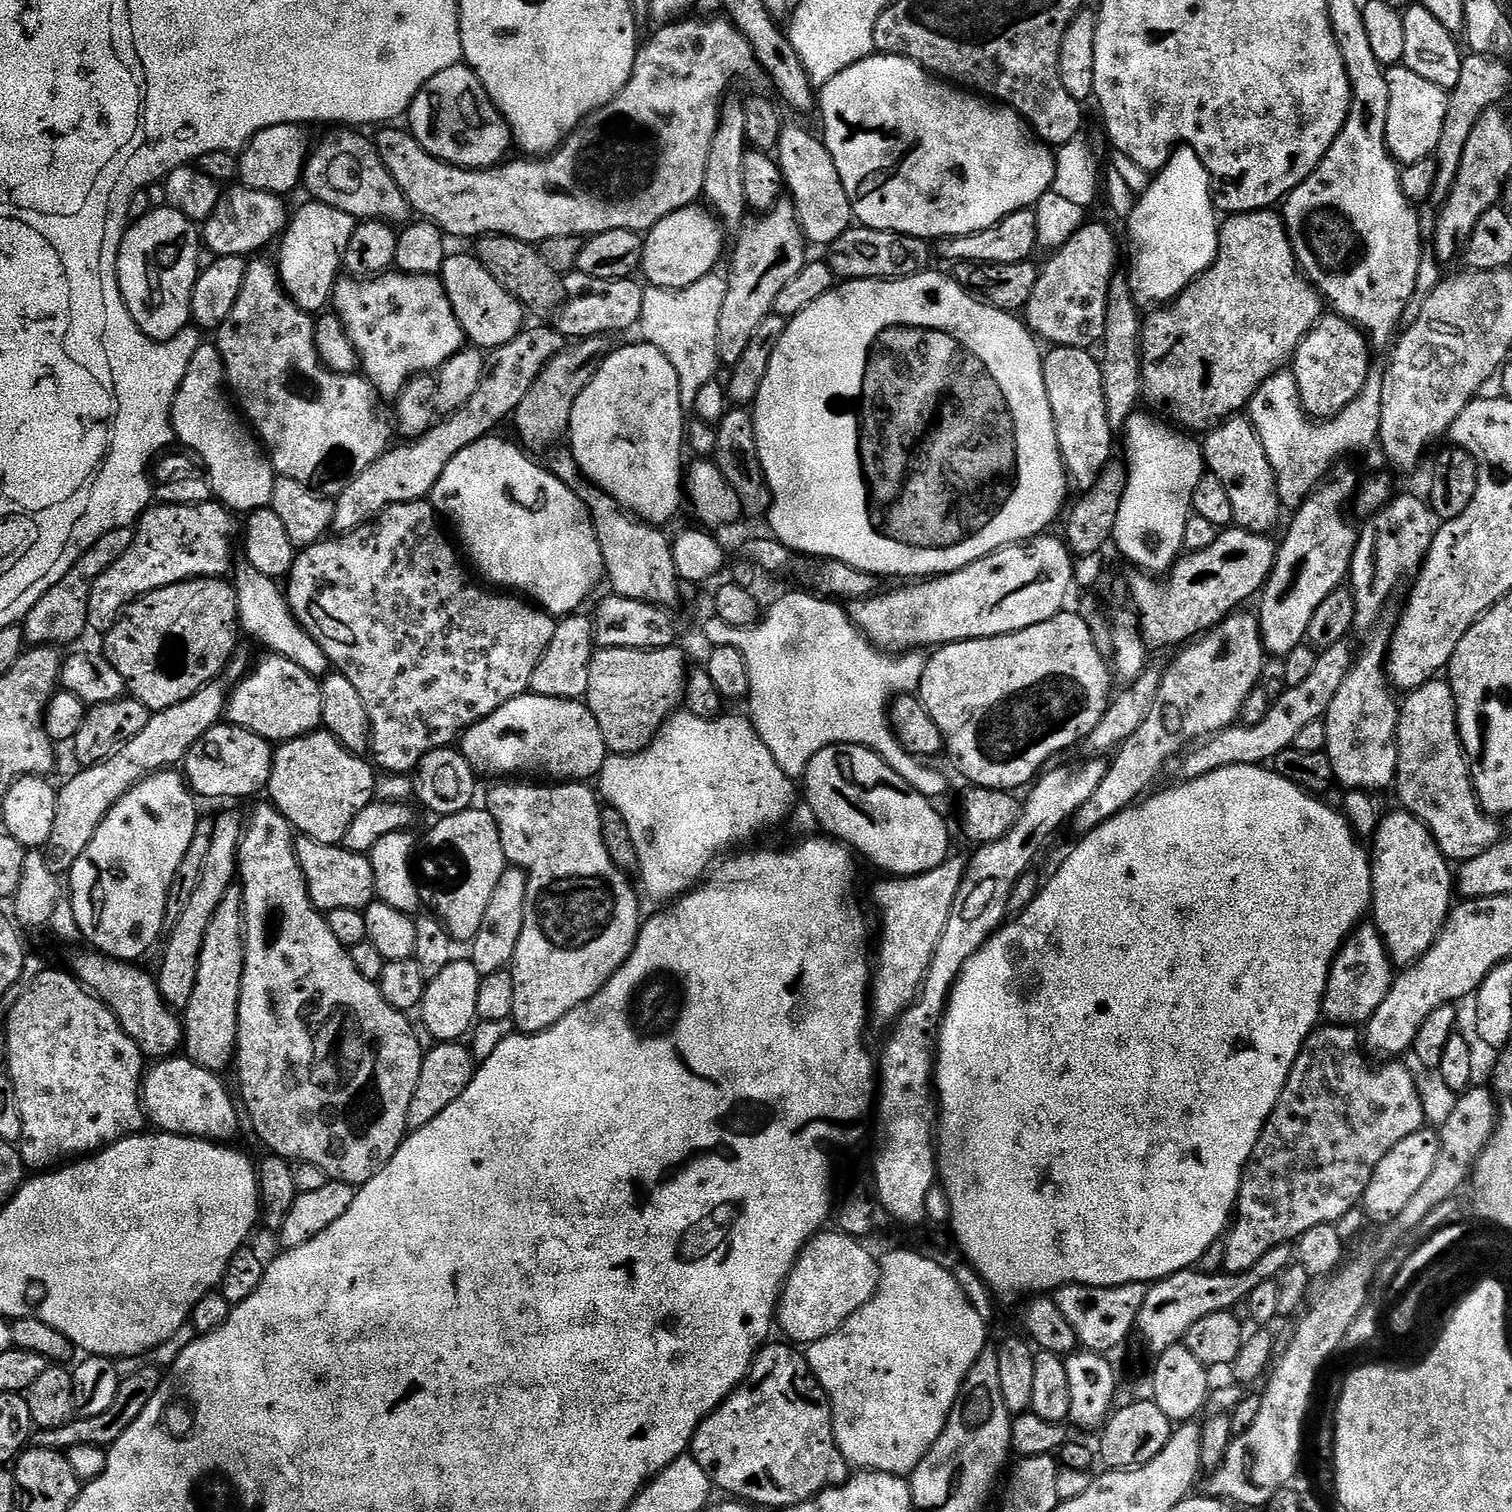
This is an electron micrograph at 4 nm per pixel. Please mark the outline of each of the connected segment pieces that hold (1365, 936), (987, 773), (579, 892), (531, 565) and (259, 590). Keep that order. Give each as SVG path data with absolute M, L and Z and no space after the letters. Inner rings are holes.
M1366 925L1357 927L1332 963L1322 1010L1323 1017L1331 1024L1355 1027L1367 1023L1386 998L1395 980L1394 965L1380 932L1375 925Z
M1065 610L1038 626L1030 626L1026 630L1018 630L1014 634L939 645L924 661L918 698L922 702L922 706L926 706L926 714L930 714L930 718L934 718L934 726L938 726L938 730L942 730L946 756L956 763L957 770L969 780L969 785L977 788L1017 790L1016 788L1022 787L1023 784L1031 785L1041 775L1042 769L1045 767L1043 764L1051 756L1056 756L1059 752L1066 751L1067 748L1074 747L1075 749L1090 735L1108 709L1110 703L1108 691L1111 690L1112 684L1114 685L1114 676L1110 671L1109 661L1098 650L1098 646L1094 646L1094 637L1090 634L1090 626L1086 626L1086 622L1075 611Z
M496 782L488 792L487 811L491 812L492 817L498 822L498 834L502 842L502 850L506 854L509 865L519 866L526 870L524 881L524 917L522 918L522 932L518 934L516 949L512 955L510 971L514 978L514 1010L512 1011L511 1021L521 1033L544 1032L550 1026L554 1026L570 1010L582 1006L602 986L606 986L614 973L619 970L630 958L630 954L636 945L636 939L640 933L642 915L640 916L640 900L636 897L636 892L632 889L629 873L624 872L610 858L606 846L602 842L602 822L600 813L602 811L601 801L597 793L588 789L589 785L584 782L520 782L524 784L512 784L516 782Z
M493 434L478 442L474 442L470 446L466 446L466 450L462 450L457 454L448 463L446 470L442 470L442 478L438 478L438 482L434 486L430 503L443 519L445 516L452 523L453 530L460 535L460 540L464 543L465 549L463 548L463 551L466 553L466 556L466 551L468 551L468 556L472 559L473 566L489 580L489 582L487 581L489 585L500 586L496 584L505 584L506 587L512 588L508 590L516 594L523 594L529 601L535 602L539 607L543 608L550 616L563 618L573 615L577 610L583 609L580 607L583 606L584 599L595 590L596 583L602 580L604 576L602 550L598 546L598 538L595 532L592 531L592 515L588 513L588 509L580 501L580 496L574 494L574 490L570 490L570 486L566 486L560 481L545 465L543 468L542 465L535 464L532 461L535 459L523 447L517 446L515 443L513 443L514 445L507 444L506 441L499 440L498 437L499 435Z
M246 562L237 563L234 568L234 576L235 572L234 587L243 635L257 640L260 644L265 644L269 648L267 650L269 653L294 662L294 666L302 666L302 670L306 670L306 674L317 678L327 676L330 665L326 654L322 650L322 646L318 646L318 642L314 642L314 638L310 638L307 630L293 618L292 611L288 608L285 589L277 581L254 570L254 566L250 566Z

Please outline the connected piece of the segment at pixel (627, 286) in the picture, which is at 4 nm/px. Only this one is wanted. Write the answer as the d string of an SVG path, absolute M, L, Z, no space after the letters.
M573 271L565 275L562 280L564 295L566 299L558 309L558 315L554 320L556 331L565 338L583 338L586 336L608 336L612 332L624 332L627 328L635 329L640 323L642 314L643 294L645 289L636 285L635 279L627 280L603 280L602 278L590 278L586 274Z

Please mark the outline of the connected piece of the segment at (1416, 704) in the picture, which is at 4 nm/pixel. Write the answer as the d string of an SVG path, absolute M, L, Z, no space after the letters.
M1437 678L1426 682L1421 688L1407 693L1400 707L1398 730L1398 770L1394 793L1400 799L1399 807L1416 816L1432 831L1436 845L1449 862L1463 862L1470 858L1478 858L1478 854L1486 854L1494 845L1500 843L1502 833L1497 817L1489 816L1476 797L1476 787L1472 785L1472 770L1468 756L1464 752L1464 743L1460 741L1460 731L1456 721L1456 699L1447 679Z

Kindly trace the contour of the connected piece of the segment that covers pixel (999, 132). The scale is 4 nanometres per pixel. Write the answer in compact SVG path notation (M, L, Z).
M873 54L859 60L854 66L842 70L818 92L818 113L824 119L822 139L834 158L834 166L838 166L838 178L842 178L842 186L846 186L846 194L850 198L853 209L885 208L888 212L940 212L944 220L984 220L985 225L1000 224L1010 214L1031 209L1055 182L1056 157L1053 149L1045 144L1027 122L1013 108L999 102L993 102L980 94L961 90L943 79L937 78L928 69L912 60L901 56L885 56Z

